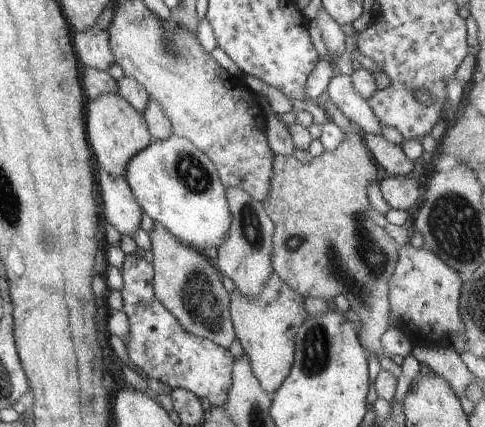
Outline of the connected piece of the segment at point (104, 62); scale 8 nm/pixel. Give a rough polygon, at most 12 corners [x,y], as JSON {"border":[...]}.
{"border":[[70,26],[76,56],[85,67],[107,71],[113,64],[107,32]]}

